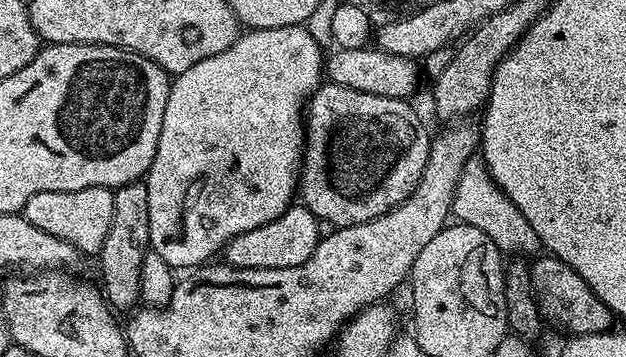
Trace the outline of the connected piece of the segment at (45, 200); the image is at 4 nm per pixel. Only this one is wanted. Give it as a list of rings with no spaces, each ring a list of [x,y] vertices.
[[[86,188],[85,190],[45,190],[45,194],[33,194],[29,202],[25,202],[21,215],[37,230],[45,230],[45,234],[53,234],[53,238],[61,238],[69,242],[81,254],[98,254],[101,246],[105,246],[105,234],[109,234],[109,222],[113,222],[114,191],[109,188]]]

